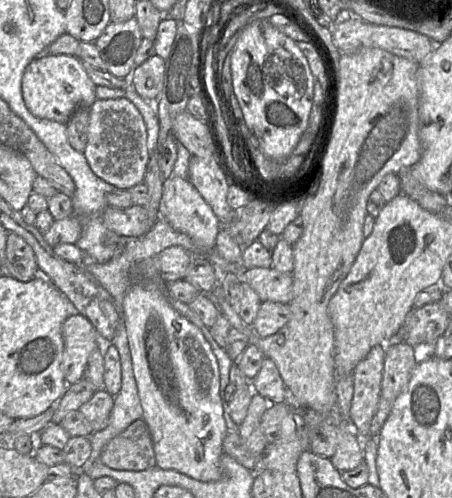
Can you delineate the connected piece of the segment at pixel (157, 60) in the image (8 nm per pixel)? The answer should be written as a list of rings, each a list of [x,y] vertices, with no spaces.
[[[156,54],[131,72],[131,83],[143,100],[156,100],[164,85],[165,60]]]

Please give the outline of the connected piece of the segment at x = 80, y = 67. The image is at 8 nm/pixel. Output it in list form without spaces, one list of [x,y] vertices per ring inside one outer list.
[[[39,55],[25,68],[22,95],[26,108],[37,118],[66,124],[79,107],[91,107],[97,100],[96,85],[87,75],[85,66],[75,56]]]

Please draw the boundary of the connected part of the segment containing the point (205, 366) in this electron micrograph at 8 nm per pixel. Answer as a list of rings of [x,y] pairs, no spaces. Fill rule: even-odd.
[[[165,281],[135,282],[124,296],[121,305],[121,314],[123,324],[127,332],[133,364],[133,372],[143,409],[142,419],[146,422],[151,434],[156,466],[165,470],[176,470],[196,480],[204,482],[219,480],[222,477],[222,470],[220,466],[220,457],[223,454],[222,443],[225,435],[228,432],[228,429],[224,419],[223,403],[220,396],[220,376],[218,362],[210,344],[196,325],[191,323],[173,308],[167,294],[167,283]]]

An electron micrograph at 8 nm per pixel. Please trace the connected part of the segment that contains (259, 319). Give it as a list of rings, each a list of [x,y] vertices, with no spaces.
[[[264,301],[261,303],[256,319],[252,324],[254,333],[261,338],[276,334],[290,318],[288,304]]]

